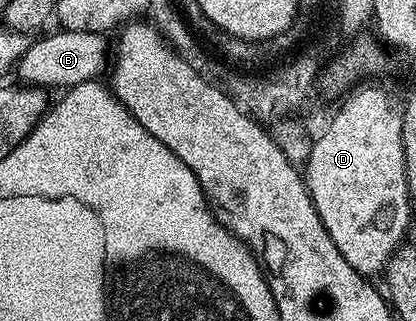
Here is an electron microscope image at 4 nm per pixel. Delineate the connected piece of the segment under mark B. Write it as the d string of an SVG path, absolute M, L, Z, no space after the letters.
M62 29L57 32L47 32L42 35L47 35L47 37L39 36L31 40L29 47L17 63L17 80L28 85L37 85L39 89L47 91L53 91L53 89L65 91L85 81L101 78L102 68L104 68L104 73L108 65L108 49L106 53L105 41L107 38L101 33L89 33L88 31Z

